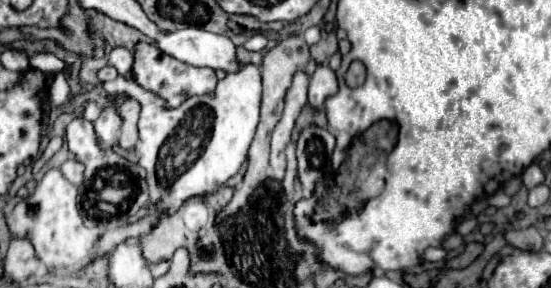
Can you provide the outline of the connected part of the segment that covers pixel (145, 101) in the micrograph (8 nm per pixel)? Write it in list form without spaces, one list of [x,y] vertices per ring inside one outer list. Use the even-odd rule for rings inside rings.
[[[243,64],[241,74],[227,74],[223,80],[219,80],[213,96],[189,98],[173,110],[165,110],[161,98],[141,90],[141,86],[137,86],[133,80],[115,78],[111,82],[101,82],[99,86],[109,94],[125,92],[141,104],[139,142],[135,146],[135,154],[139,158],[139,166],[147,172],[147,206],[159,206],[155,210],[157,216],[171,216],[185,200],[215,192],[231,176],[235,176],[241,164],[247,160],[247,150],[259,124],[261,76],[257,66]],[[207,116],[213,116],[209,138]]]

